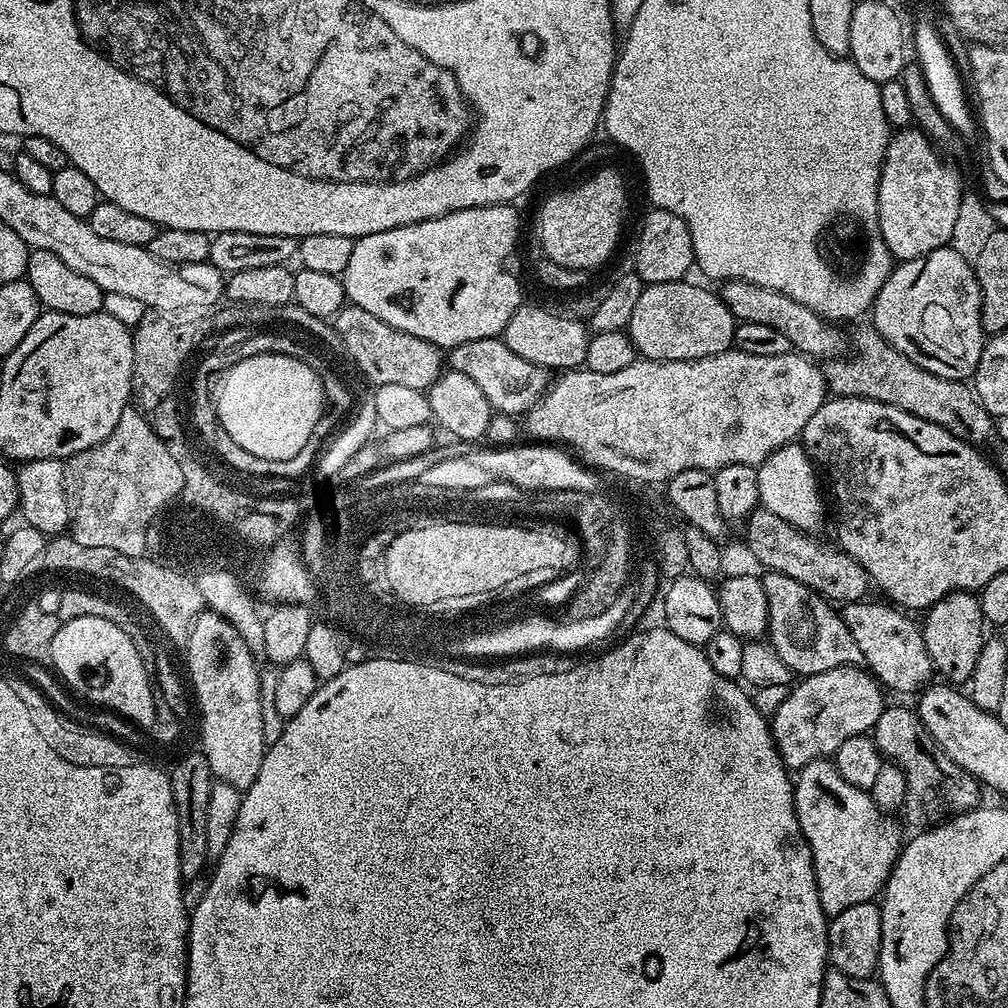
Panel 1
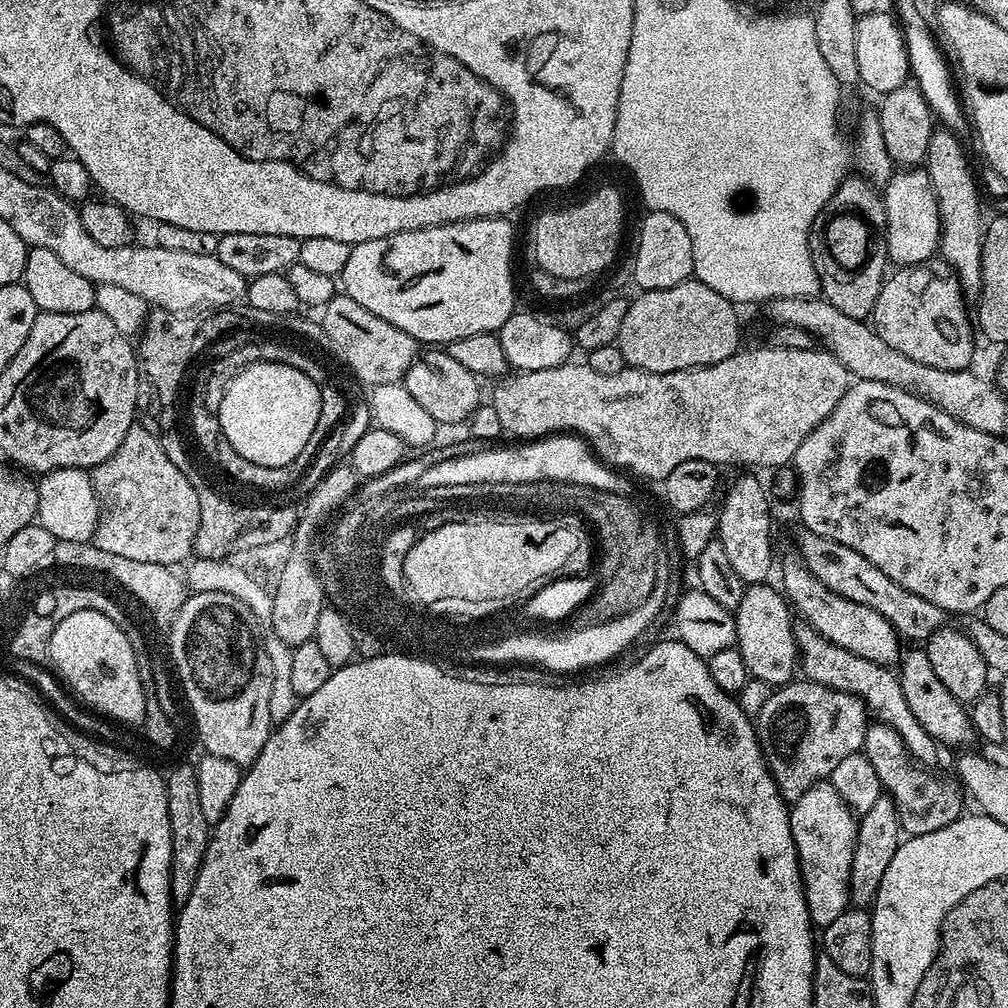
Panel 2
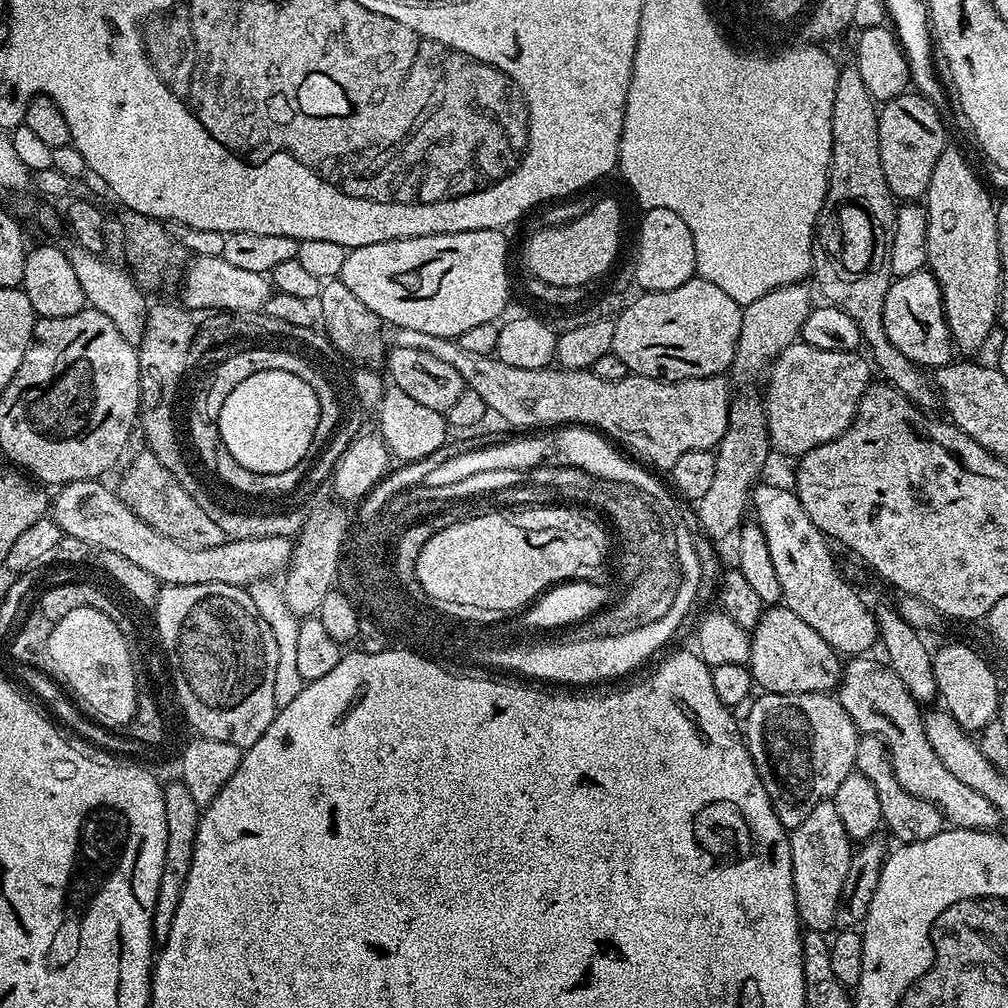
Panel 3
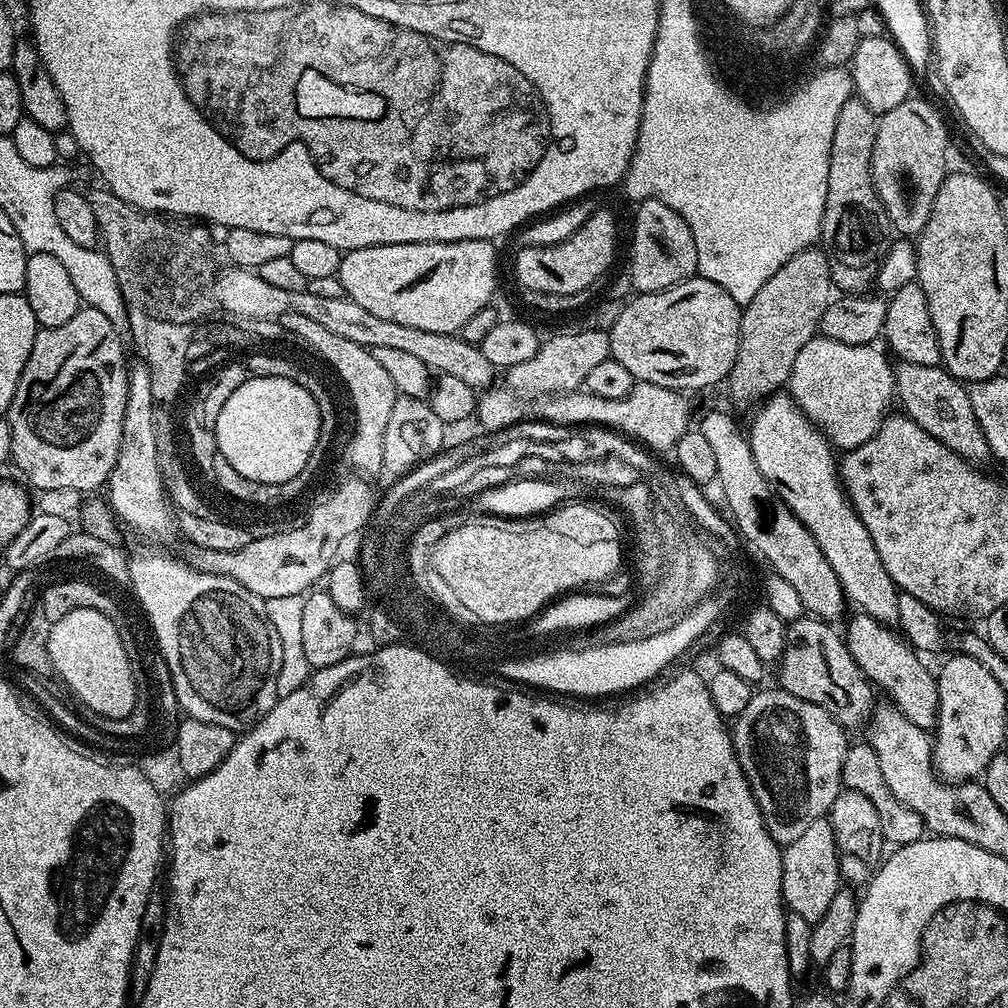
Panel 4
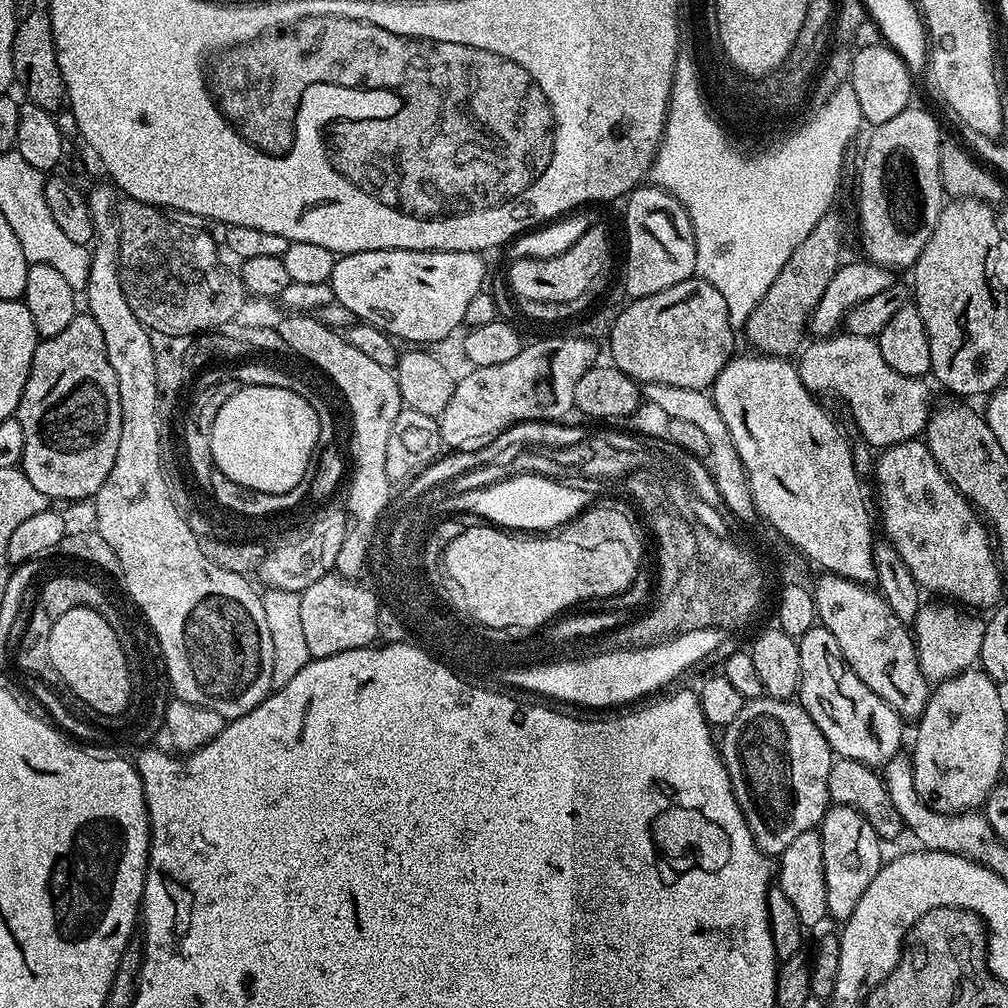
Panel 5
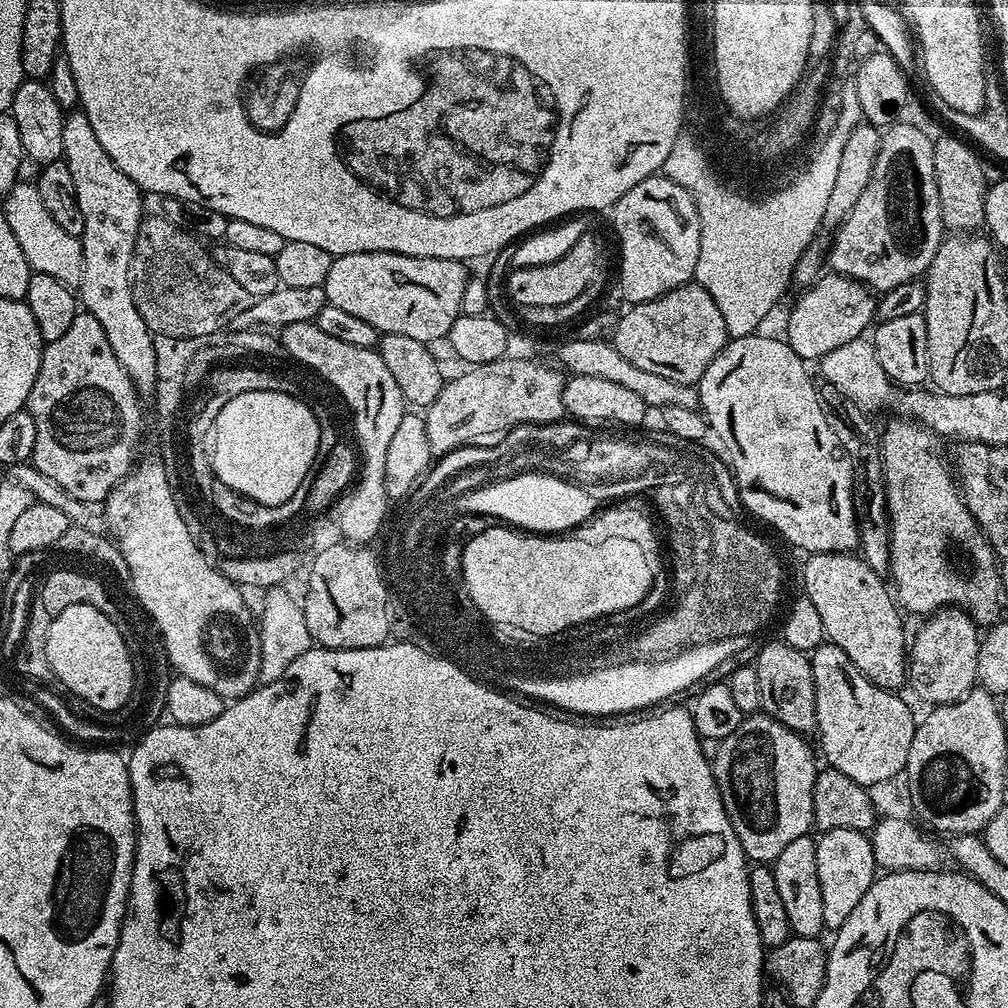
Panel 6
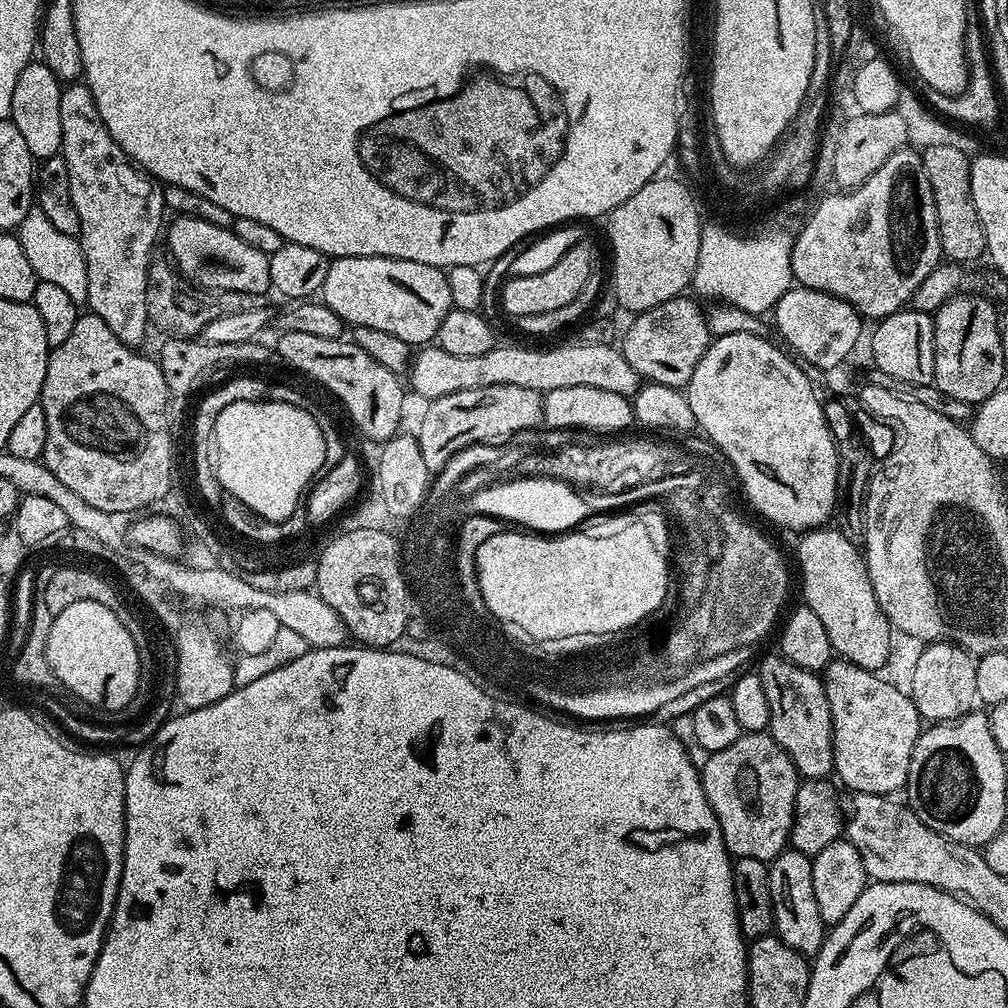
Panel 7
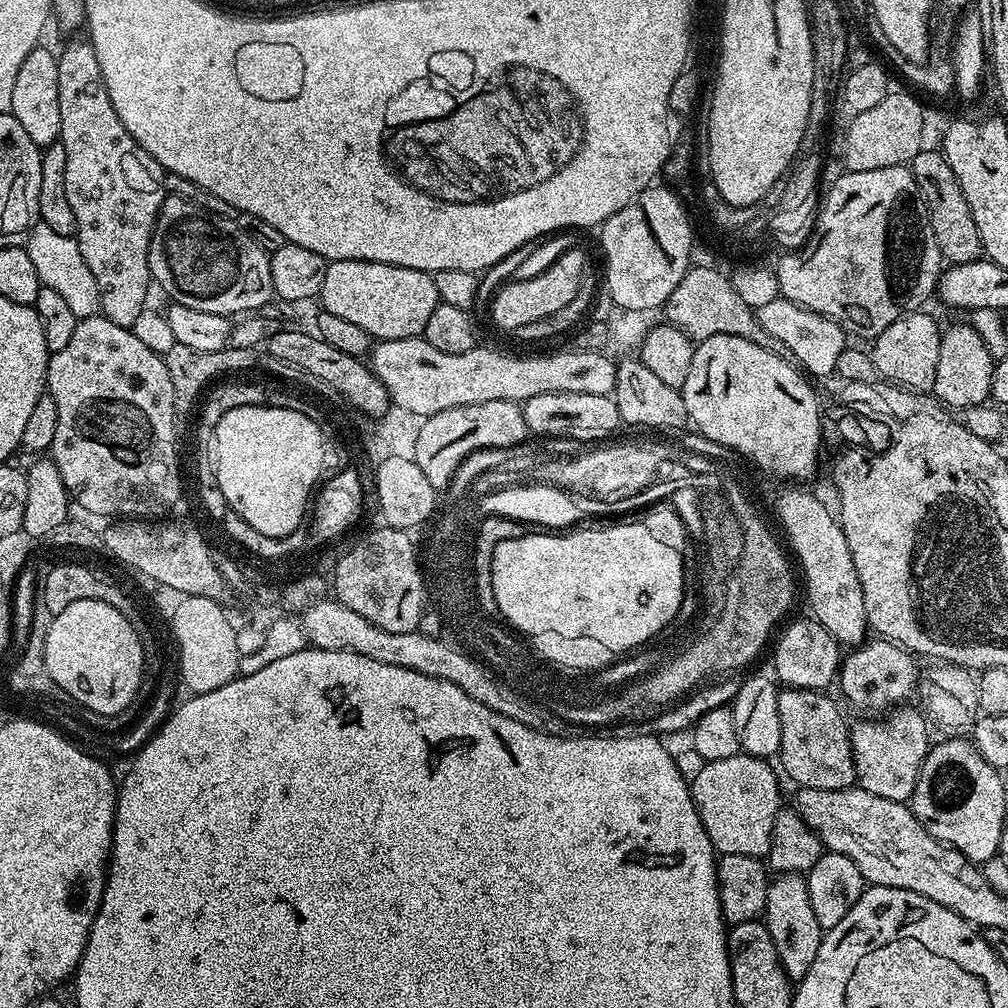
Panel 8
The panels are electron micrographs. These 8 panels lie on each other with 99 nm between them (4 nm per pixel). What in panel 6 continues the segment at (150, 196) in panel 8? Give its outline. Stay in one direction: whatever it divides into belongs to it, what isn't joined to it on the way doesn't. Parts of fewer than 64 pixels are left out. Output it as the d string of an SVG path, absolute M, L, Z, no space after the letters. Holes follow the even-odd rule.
M82 111L70 112L65 115L62 126L62 146L64 147L63 161L68 165L70 174L74 174L74 190L78 194L78 210L82 210L84 232L79 236L82 254L84 255L84 269L78 289L78 300L94 318L98 318L102 330L106 330L106 338L110 338L110 348L114 350L114 358L126 374L132 379L132 384L141 397L151 397L156 391L156 363L154 362L154 335L142 322L142 314L138 314L138 306L134 306L132 293L132 259L134 258L134 242L140 233L140 224L146 215L144 209L145 197L136 183L102 150L102 142L98 142L98 134L94 134L94 126L90 126L90 118Z

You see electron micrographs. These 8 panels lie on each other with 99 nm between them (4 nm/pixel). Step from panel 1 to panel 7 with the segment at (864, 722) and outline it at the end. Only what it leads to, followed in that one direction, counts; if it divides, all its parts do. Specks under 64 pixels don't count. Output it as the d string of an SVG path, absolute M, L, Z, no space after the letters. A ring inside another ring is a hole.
M744 732L734 746L713 752L702 770L704 793L720 823L722 838L733 857L770 862L789 847L794 798L802 779L794 762L767 732Z

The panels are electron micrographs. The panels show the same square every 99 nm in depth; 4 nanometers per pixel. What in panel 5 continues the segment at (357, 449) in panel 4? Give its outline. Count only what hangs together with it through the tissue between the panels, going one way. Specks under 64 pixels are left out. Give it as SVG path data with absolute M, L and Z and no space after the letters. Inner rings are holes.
M284 314L280 321L275 321L274 327L301 359L336 383L337 390L344 395L352 411L352 460L350 456L350 475L346 480L346 512L351 520L346 538L350 538L354 531L358 532L358 554L366 558L377 523L394 499L394 485L386 474L386 446L390 443L394 418L398 418L402 407L400 387L389 369L378 366L378 362L366 358L366 354L354 350L354 346L350 346L350 342L339 331L329 328L315 315Z

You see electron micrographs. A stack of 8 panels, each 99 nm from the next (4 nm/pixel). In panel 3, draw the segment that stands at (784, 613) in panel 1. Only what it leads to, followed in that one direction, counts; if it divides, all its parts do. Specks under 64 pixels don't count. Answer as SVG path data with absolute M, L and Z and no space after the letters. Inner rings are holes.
M864 654L851 657L843 665L838 685L838 699L846 714L850 714L856 731L884 741L901 788L911 796L938 805L951 827L999 829L1002 821L993 804L982 798L978 790L970 790L970 786L954 778L954 774L942 766L938 754L934 754L934 746L930 746L930 738L926 738L924 712L906 686L902 686L902 678L898 678L887 663L880 661L879 664L876 660L868 659L872 658Z

